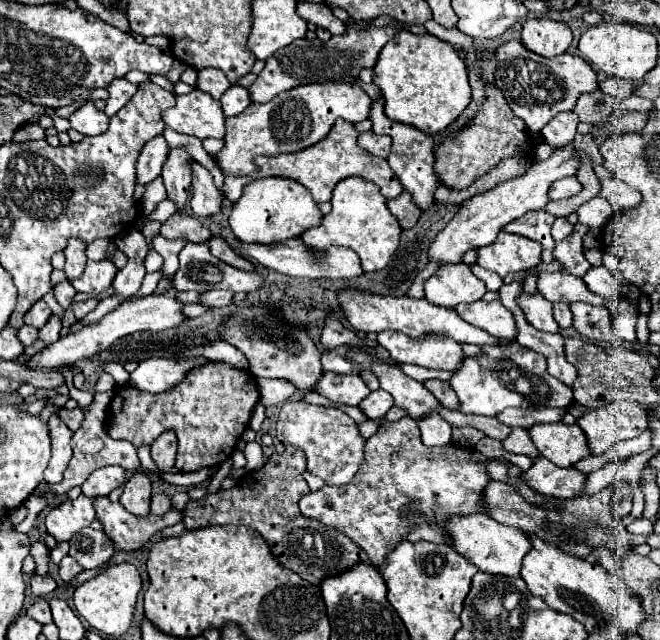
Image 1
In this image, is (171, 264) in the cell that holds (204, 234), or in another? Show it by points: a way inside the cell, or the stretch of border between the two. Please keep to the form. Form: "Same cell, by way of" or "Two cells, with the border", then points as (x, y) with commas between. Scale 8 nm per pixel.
Two cells, with the border (159, 234), (163, 236), (163, 238), (168, 238), (169, 240), (188, 240), (188, 243)

